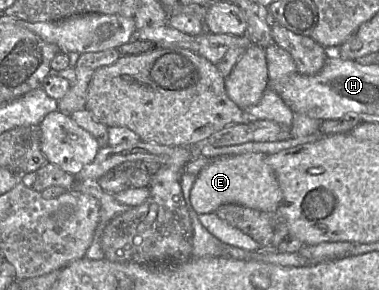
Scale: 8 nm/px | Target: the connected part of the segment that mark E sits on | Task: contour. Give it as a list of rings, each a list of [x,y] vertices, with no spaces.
[[[250,152],[211,159],[199,172],[191,190],[190,200],[198,214],[216,212],[221,205],[228,203],[276,212],[282,202],[282,196],[275,172],[267,162],[267,155]]]

